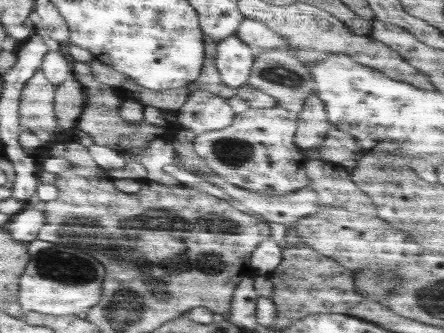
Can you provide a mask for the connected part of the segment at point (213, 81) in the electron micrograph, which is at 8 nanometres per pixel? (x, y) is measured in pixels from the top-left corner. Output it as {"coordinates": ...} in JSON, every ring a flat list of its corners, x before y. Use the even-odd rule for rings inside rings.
{"coordinates":[[204,35,205,57,201,73,196,80,187,84,187,89,190,92,195,92,201,88,207,90,216,96,221,96,226,101,231,96,235,95,235,90,231,89,227,84,222,82,221,76,216,66,217,42,208,35]]}

